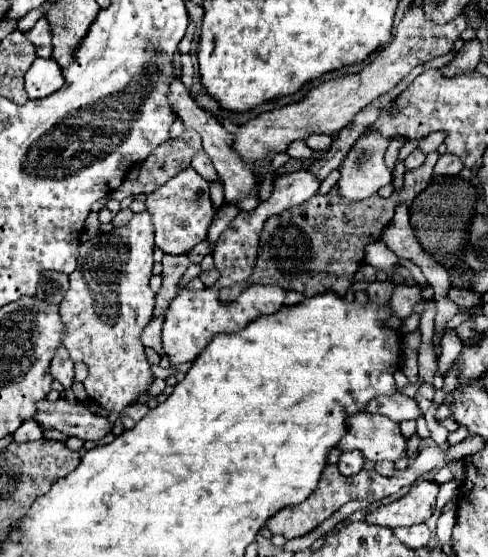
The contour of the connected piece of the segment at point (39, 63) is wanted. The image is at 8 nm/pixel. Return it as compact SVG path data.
M37 57L25 73L25 89L29 99L43 99L63 87L65 79L55 59Z

